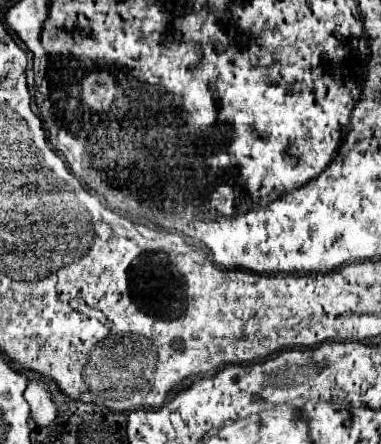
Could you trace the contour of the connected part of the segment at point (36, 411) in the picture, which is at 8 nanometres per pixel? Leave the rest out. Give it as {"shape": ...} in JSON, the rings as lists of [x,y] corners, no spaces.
{"shape":[[[30,380],[24,392],[24,398],[30,404],[32,420],[38,426],[48,426],[56,418],[56,404],[50,396],[48,386],[42,380]]]}

